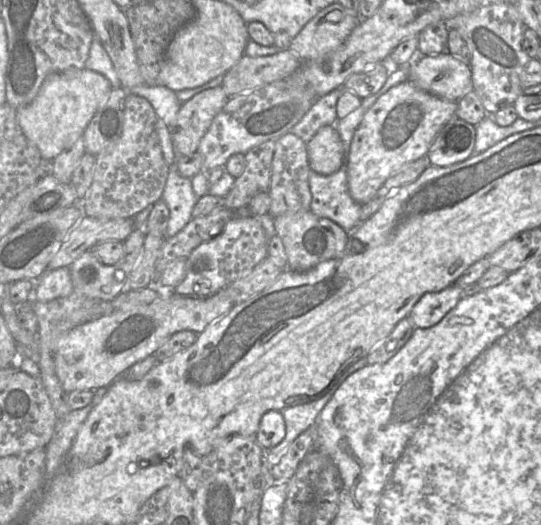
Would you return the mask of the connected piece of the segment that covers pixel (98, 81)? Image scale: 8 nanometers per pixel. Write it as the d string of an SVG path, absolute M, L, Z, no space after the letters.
M87 68L50 73L32 102L16 110L18 124L22 133L38 148L42 158L53 161L83 135L112 89L105 76Z

